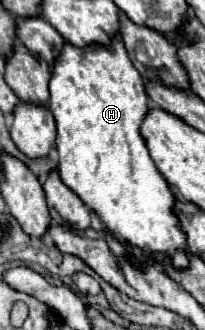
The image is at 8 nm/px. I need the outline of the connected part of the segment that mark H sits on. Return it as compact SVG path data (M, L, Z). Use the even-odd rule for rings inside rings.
M111 37L109 45L89 45L89 47L83 47L83 49L79 49L79 47L75 47L75 45L71 45L69 41L65 41L63 47L61 47L61 51L59 51L59 55L57 55L57 59L53 59L53 63L51 63L49 93L51 93L51 95L49 95L49 109L51 109L51 113L55 115L55 123L57 123L57 141L55 141L55 143L57 143L57 151L59 151L59 165L57 165L57 169L59 169L59 173L61 173L63 183L65 183L69 189L73 189L73 191L81 197L81 201L83 201L93 213L99 215L99 219L103 221L103 225L105 225L121 243L125 243L127 247L137 247L139 253L141 253L141 261L151 263L151 261L149 261L149 255L151 255L153 251L163 251L163 253L169 255L173 267L177 267L177 269L187 267L187 255L185 255L185 253L187 253L189 247L187 247L187 241L185 241L185 233L181 231L179 221L177 221L177 217L175 217L175 213L173 213L173 209L171 209L173 203L175 203L175 195L171 193L167 181L165 181L163 175L157 171L155 163L151 161L149 151L147 151L147 145L145 145L145 141L143 141L143 137L141 137L141 133L139 133L141 121L145 119L147 109L149 109L149 107L147 107L147 93L145 93L145 85L143 85L143 79L141 79L139 71L133 67L133 63L131 63L131 59L129 59L129 55L127 55L127 51L125 51L123 41L117 39L117 37Z

